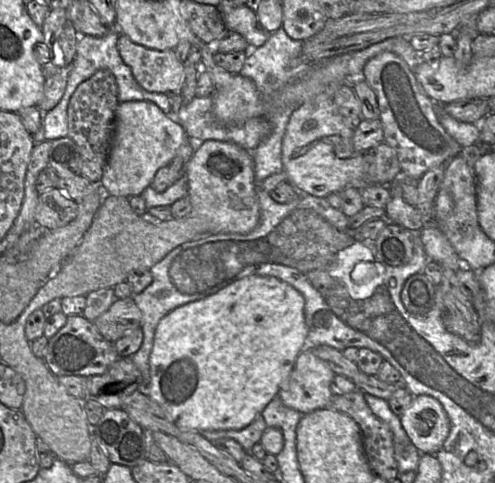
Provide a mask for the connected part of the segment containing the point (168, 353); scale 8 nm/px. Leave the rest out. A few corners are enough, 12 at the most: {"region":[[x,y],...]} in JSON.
{"region":[[251,275],[156,328],[146,393],[247,427],[307,346],[304,296]]}

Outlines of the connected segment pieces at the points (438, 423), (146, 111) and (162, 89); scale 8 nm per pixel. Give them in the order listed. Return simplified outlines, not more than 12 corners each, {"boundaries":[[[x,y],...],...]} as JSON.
{"boundaries":[[[414,396],[400,420],[421,454],[450,432],[442,404]],[[119,102],[99,186],[140,195],[186,140],[153,102]],[[120,33],[119,54],[149,92],[181,90],[174,49],[155,50]]]}

